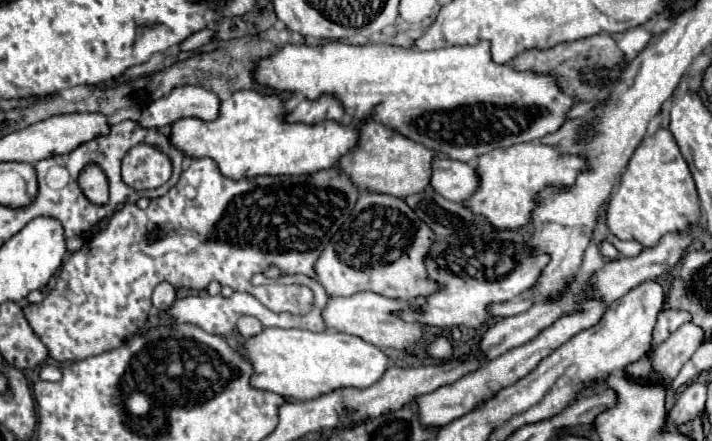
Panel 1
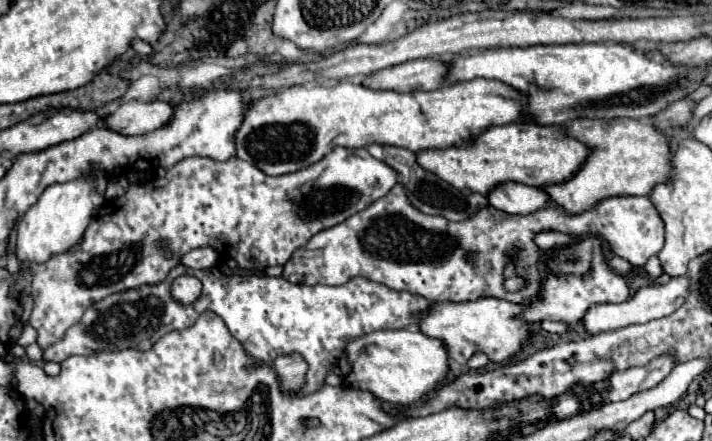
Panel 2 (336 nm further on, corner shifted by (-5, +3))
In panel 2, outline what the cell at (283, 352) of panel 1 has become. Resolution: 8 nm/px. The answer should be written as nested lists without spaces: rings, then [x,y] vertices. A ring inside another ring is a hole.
[[[415,329],[397,331],[373,331],[355,337],[345,347],[351,371],[345,375],[345,383],[369,391],[381,401],[395,405],[413,405],[427,391],[433,391],[447,373],[447,351],[439,339],[425,337]]]

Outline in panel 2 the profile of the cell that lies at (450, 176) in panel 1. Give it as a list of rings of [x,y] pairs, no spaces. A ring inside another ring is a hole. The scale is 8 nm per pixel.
[[[499,183],[487,193],[487,201],[491,207],[505,213],[521,213],[527,215],[531,211],[543,209],[547,205],[547,193],[537,187],[527,187],[523,183]]]

